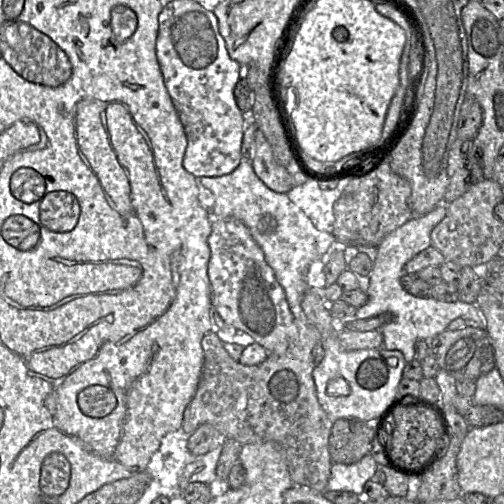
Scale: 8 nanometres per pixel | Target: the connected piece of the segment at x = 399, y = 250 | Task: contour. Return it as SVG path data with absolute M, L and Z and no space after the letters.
M445 203L439 204L432 211L421 217L412 217L382 239L379 245L375 248L375 260L368 278L361 278L361 287L359 289L366 292L368 296L367 302L362 307L357 308L355 315L335 321L338 326L341 326L346 322L369 318L381 313L391 313L392 321L383 325L380 329L383 336L382 347L386 350L400 351L403 354L406 363L409 363L414 359L414 344L416 341L431 340L445 331L448 324L457 318L464 319L466 321L466 326L486 330L486 319L475 303L466 303L460 300L456 302L443 302L432 297L415 297L405 291L401 285L401 277L404 274L408 274L404 273L405 264L419 252L431 246L431 232L433 228L445 217L446 205L447 204Z

